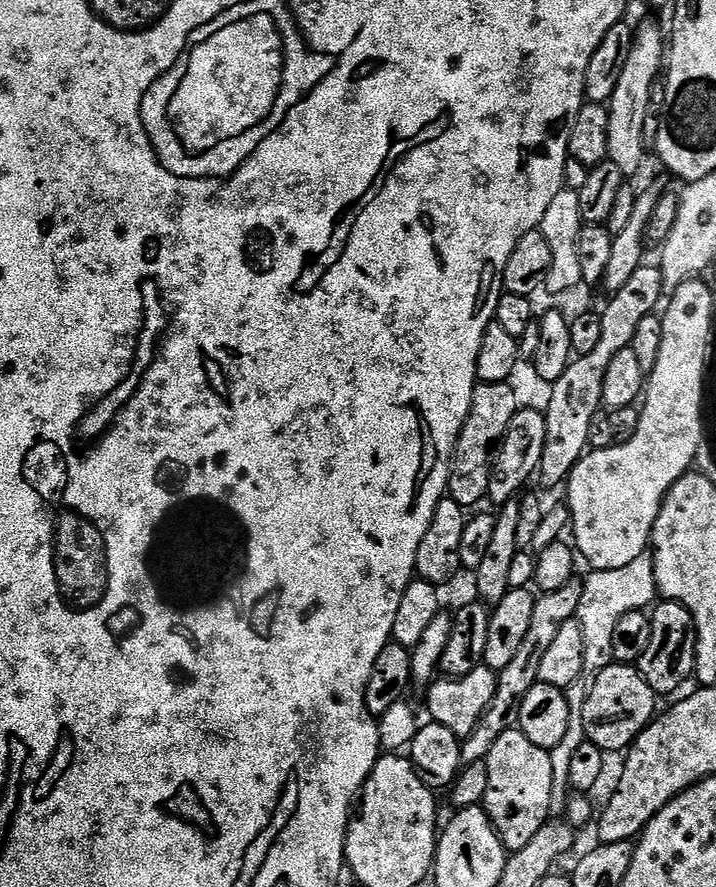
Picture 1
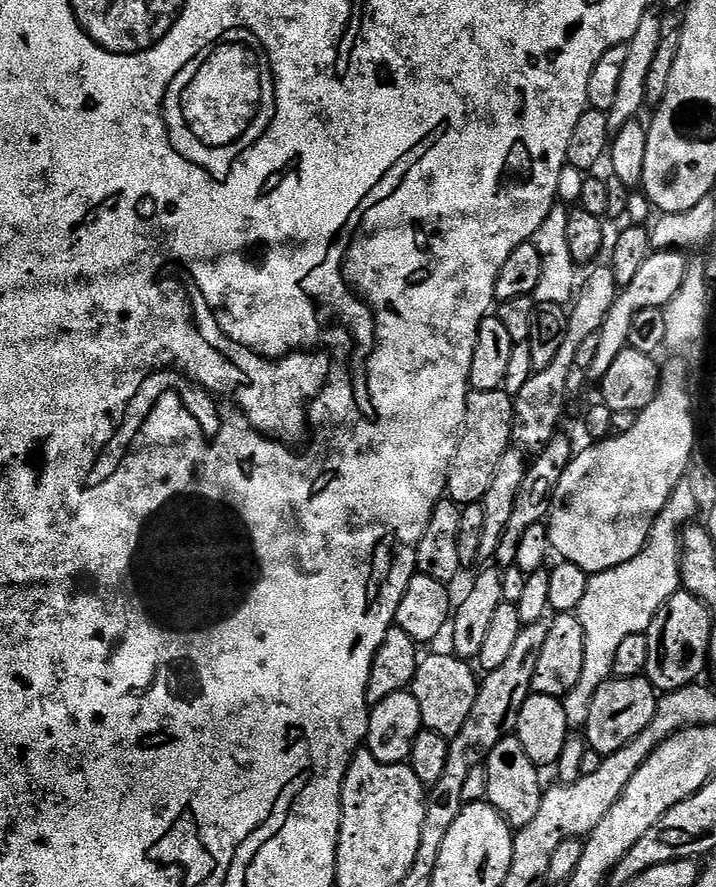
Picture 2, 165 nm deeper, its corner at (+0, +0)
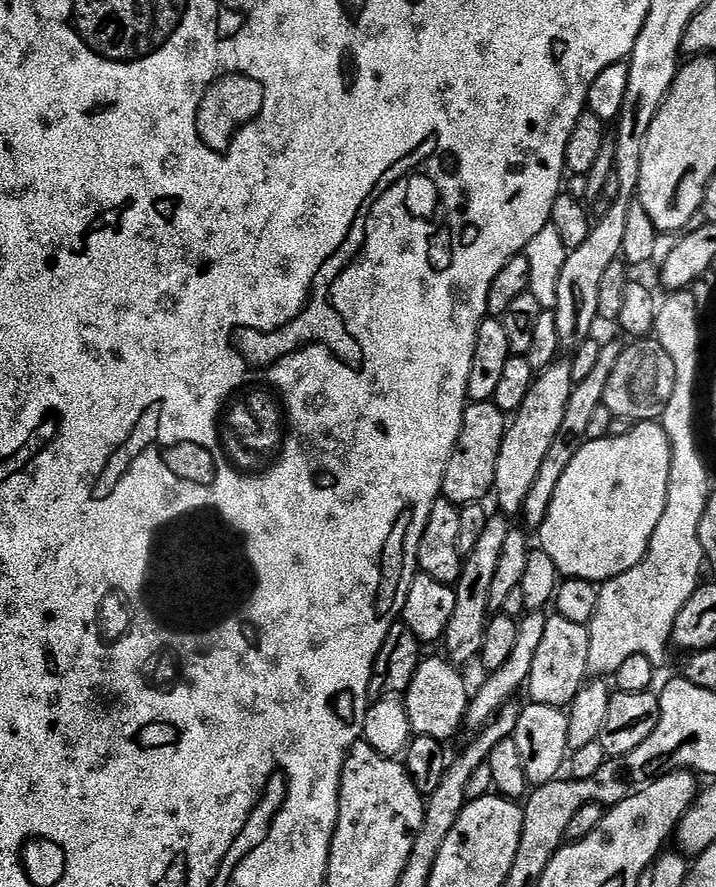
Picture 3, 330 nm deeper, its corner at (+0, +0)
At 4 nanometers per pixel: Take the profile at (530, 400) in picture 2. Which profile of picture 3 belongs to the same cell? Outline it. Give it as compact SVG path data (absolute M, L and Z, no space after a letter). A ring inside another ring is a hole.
M557 358L551 365L535 377L522 402L522 406L511 417L504 437L502 450L498 450L498 466L494 469L494 497L505 517L523 513L526 494L538 479L538 469L550 451L550 446L558 438L562 417L566 415L566 402L572 393L572 362L568 358Z

